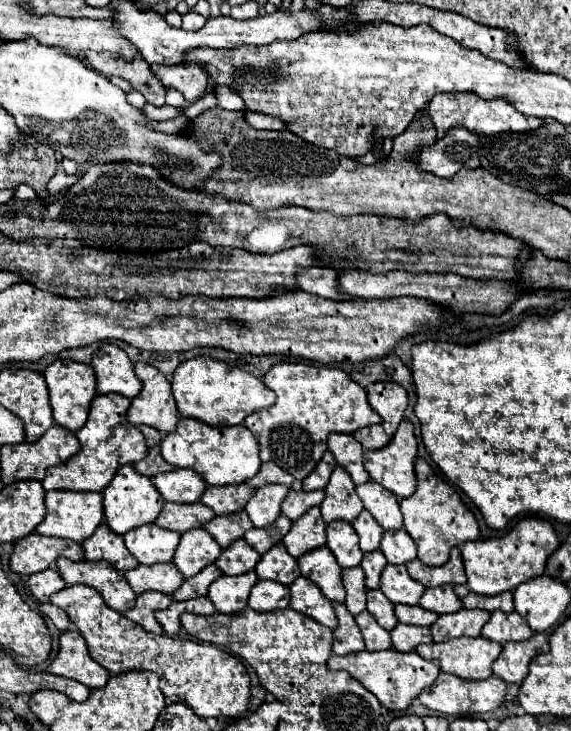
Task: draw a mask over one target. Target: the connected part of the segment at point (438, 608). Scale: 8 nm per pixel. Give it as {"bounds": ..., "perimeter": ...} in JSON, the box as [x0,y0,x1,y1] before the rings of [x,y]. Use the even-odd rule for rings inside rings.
{"bounds":[419,584,463,614],"perimeter":[[[445,584],[437,588],[427,588],[419,600],[419,606],[431,612],[437,612],[437,614],[449,614],[449,612],[461,610],[463,602],[453,592],[453,586]]]}

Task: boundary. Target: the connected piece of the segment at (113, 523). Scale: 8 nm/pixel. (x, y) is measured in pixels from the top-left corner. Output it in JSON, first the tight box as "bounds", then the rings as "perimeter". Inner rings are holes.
{"bounds":[103,464,165,534],"perimeter":[[[125,464],[123,468],[119,468],[119,472],[115,474],[115,478],[111,480],[111,484],[105,488],[103,492],[103,506],[105,506],[105,520],[109,524],[109,528],[115,534],[127,534],[129,530],[141,526],[141,524],[151,524],[155,522],[155,518],[159,516],[159,512],[163,510],[165,500],[161,498],[161,494],[157,492],[157,488],[153,486],[151,478],[141,476],[131,464]]]}

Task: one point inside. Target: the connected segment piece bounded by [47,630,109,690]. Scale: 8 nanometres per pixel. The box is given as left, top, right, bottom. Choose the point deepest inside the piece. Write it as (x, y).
(73, 661)

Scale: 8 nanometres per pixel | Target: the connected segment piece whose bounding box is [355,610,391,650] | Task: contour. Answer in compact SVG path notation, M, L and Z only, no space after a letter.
M365 610L355 616L355 622L359 624L367 650L385 650L391 648L391 634L377 624L377 620Z

